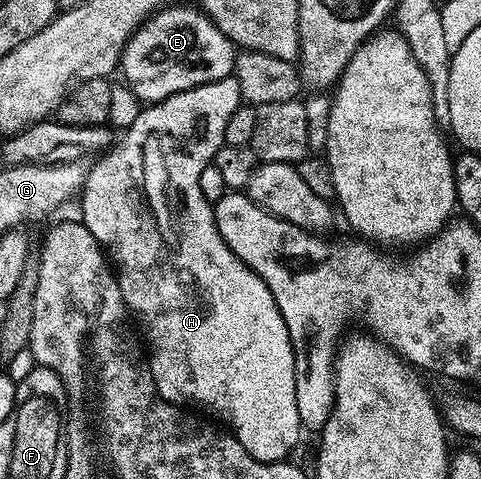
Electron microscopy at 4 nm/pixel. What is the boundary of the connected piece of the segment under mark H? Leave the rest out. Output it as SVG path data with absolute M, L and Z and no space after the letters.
M234 76L222 78L219 82L210 82L194 86L188 90L177 92L169 96L164 102L153 102L142 107L140 115L137 116L131 127L122 131L114 148L108 149L99 159L96 166L92 165L87 172L87 179L83 182L81 191L82 224L93 232L93 236L103 247L108 259L113 263L119 279L121 296L128 311L135 314L143 321L143 334L146 349L149 351L149 365L151 375L155 381L155 391L167 402L174 406L184 408L195 408L191 406L207 406L211 414L220 418L218 421L224 427L230 428L240 444L251 453L254 458L262 462L281 462L288 457L287 454L299 442L301 427L297 416L297 388L295 387L295 362L287 362L287 346L289 340L289 328L275 330L275 314L279 309L273 300L273 292L263 285L261 276L253 272L243 261L237 257L221 240L221 234L217 232L215 223L215 211L212 203L201 196L201 172L212 165L216 152L225 144L225 124L229 124L229 116L237 112L241 105L238 90L238 80Z

